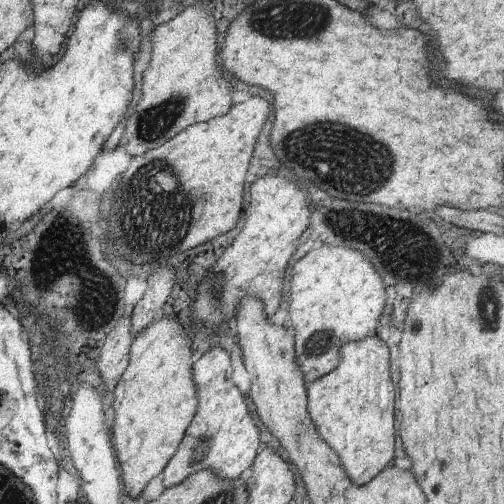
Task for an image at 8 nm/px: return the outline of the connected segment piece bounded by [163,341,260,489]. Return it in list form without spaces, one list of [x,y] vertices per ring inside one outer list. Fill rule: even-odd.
[[[215,341],[194,366],[199,408],[191,426],[187,428],[179,450],[163,470],[163,485],[166,489],[175,487],[195,472],[208,468],[218,472],[223,478],[236,480],[245,476],[244,470],[250,469],[250,464],[254,462],[260,448],[260,434],[256,424],[252,422],[244,396],[230,380],[232,364],[226,349]]]

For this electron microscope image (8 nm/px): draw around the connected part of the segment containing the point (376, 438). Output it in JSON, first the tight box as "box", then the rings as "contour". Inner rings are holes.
{"box":[307,334,396,485],"contour":[[[374,334],[358,342],[351,341],[342,347],[343,360],[334,371],[307,385],[307,404],[312,421],[320,436],[328,442],[343,460],[347,474],[356,484],[362,485],[378,476],[394,460],[396,428],[394,428],[394,384],[390,378],[390,354],[386,341]]]}

